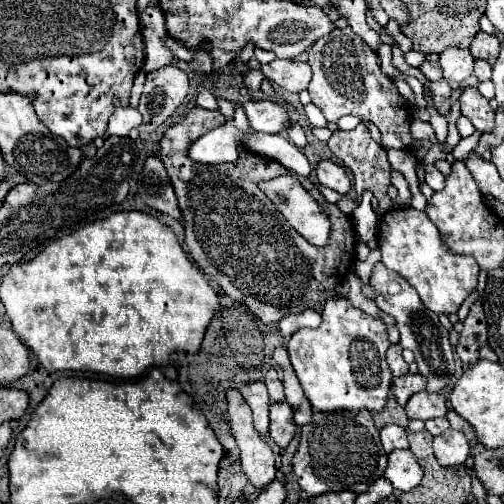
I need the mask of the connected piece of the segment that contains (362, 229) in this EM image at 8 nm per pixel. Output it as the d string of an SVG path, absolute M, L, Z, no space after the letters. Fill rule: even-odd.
M364 191L362 199L358 201L358 207L352 213L352 217L356 219L356 233L366 243L376 239L378 235L378 215L372 211L370 199L372 199L372 193Z

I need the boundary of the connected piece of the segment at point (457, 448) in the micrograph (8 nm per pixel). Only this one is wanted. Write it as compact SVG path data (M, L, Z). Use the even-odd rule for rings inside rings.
M448 429L442 435L434 437L434 455L440 461L440 465L446 465L446 467L462 465L470 455L466 435L462 431Z

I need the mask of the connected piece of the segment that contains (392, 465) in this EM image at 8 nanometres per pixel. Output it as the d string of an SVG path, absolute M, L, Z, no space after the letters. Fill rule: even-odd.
M396 449L388 455L388 467L384 477L394 485L394 489L412 491L420 483L422 475L424 471L418 459L412 457L410 449Z

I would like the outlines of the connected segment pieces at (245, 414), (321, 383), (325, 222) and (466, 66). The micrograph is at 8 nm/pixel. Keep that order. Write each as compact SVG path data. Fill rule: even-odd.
M228 389L228 415L232 425L232 435L240 449L240 461L246 477L256 489L268 487L274 481L274 453L270 445L252 427L252 411L242 399L240 391Z
M330 297L320 327L298 329L286 343L290 363L314 411L382 411L394 379L386 363L388 347L384 323L358 311L344 297Z
M286 174L274 178L272 181L264 181L264 183L260 183L260 189L268 195L270 201L274 201L278 207L278 211L285 217L286 221L288 221L308 243L312 243L312 245L316 245L316 247L324 247L324 245L328 243L330 231L332 231L332 227L330 227L330 217L326 215L326 211L322 209L322 205L310 197L310 193L304 189L296 176Z
M448 49L440 53L440 65L444 71L444 79L462 83L466 77L472 75L472 65L474 57L468 49Z

